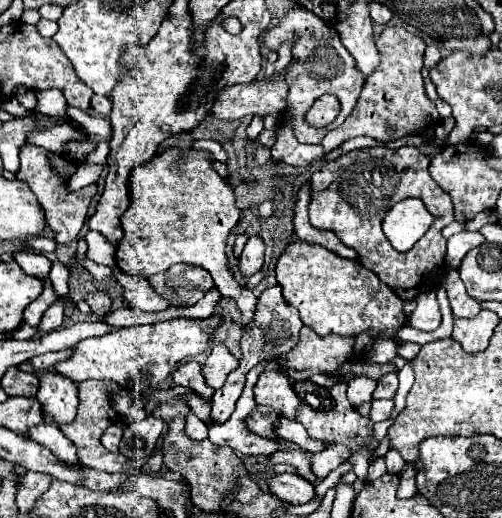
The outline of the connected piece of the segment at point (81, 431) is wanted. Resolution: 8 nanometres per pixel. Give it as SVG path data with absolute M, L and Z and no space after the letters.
M88 380L88 382L80 382L78 384L78 412L74 422L68 422L66 426L58 426L60 432L78 448L78 458L84 466L90 466L94 470L108 470L108 472L126 472L128 474L128 458L120 456L120 454L112 454L108 452L102 444L100 444L100 436L102 432L118 422L118 412L112 408L110 404L110 396L116 394L118 390L122 390L120 386L116 386L116 382L104 382L104 380Z

